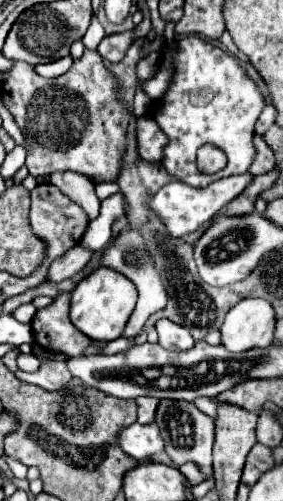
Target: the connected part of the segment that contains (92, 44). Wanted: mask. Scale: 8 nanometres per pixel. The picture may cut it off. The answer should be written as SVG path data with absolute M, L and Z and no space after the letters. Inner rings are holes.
M94 18L94 20L92 20L92 24L90 24L90 28L88 28L88 32L86 32L86 36L82 38L82 42L84 42L84 46L86 46L86 48L96 50L104 36L106 36L106 34L104 34L104 30L102 30L100 22Z

